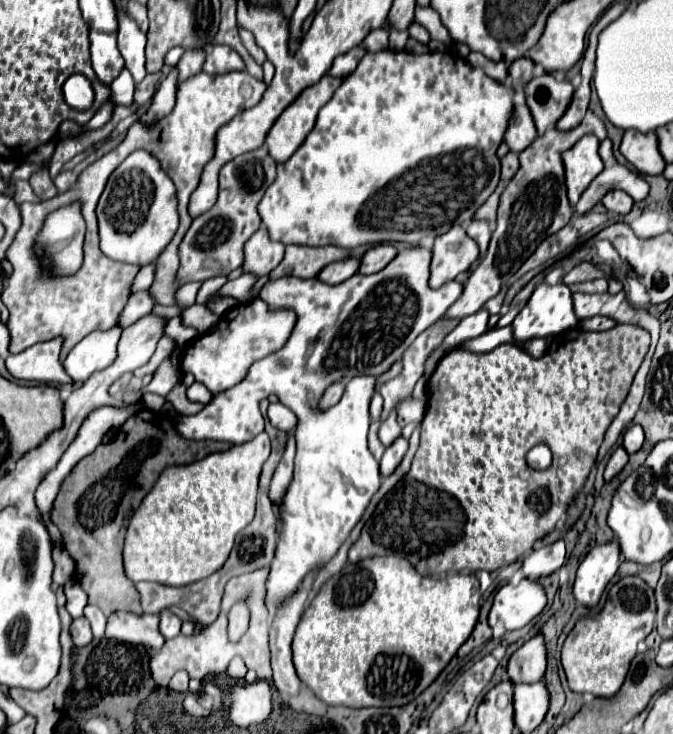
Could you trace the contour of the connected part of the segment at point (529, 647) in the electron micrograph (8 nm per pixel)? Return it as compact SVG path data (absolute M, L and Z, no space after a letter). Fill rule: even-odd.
M535 635L511 655L507 663L507 679L513 681L513 685L537 683L545 673L545 665L547 665L545 657L547 653L545 653L543 637Z

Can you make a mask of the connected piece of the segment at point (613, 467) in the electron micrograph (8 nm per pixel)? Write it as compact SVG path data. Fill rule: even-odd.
M617 447L617 449L613 451L613 455L611 455L607 467L605 467L605 481L611 481L611 479L625 467L627 459L629 459L627 451L625 451L623 447Z

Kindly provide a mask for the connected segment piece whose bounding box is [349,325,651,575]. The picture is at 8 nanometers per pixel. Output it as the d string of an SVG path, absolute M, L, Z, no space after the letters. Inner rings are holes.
M615 325L613 329L607 331L583 331L583 329L569 329L565 333L559 333L555 337L555 351L549 349L545 353L545 357L529 357L529 353L525 353L521 347L505 343L499 345L497 349L489 351L489 353L467 353L461 349L455 349L451 353L447 353L435 373L429 379L429 405L425 411L425 419L421 423L421 443L419 449L415 453L411 471L397 483L397 487L393 491L389 491L381 503L377 505L373 517L365 523L359 541L351 547L349 551L349 561L363 561L369 557L379 557L385 553L399 553L403 555L407 561L413 563L413 567L421 573L421 575L437 575L437 573L447 573L447 571L461 571L461 569L469 569L469 571L497 571L505 565L515 563L521 555L531 553L535 541L543 539L547 533L551 533L557 525L557 521L561 521L567 513L567 507L573 503L573 499L577 497L577 493L583 489L591 467L595 465L595 457L599 451L599 445L603 441L605 429L609 427L609 421L613 421L613 417L619 413L621 401L625 401L625 393L629 393L629 385L633 383L633 377L637 373L637 369L643 363L645 353L649 351L649 343L651 337L649 333L645 333L645 329L641 329L639 325ZM575 377L587 377L589 385L585 391L575 389ZM545 443L551 453L553 453L553 465L547 471L533 471L527 465L523 465L523 457L525 453L539 445Z

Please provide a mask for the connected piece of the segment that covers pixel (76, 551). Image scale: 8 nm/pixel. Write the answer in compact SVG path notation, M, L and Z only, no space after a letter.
M143 409L135 415L137 417L131 417L119 427L111 443L101 443L93 455L87 455L73 467L51 511L51 519L63 535L63 545L77 563L77 581L89 595L89 603L97 605L105 615L113 611L143 615L139 593L125 577L123 541L131 513L137 511L145 495L153 489L161 471L171 465L193 463L209 453L231 447L229 443L217 441L181 441L175 433L173 417L165 411Z

